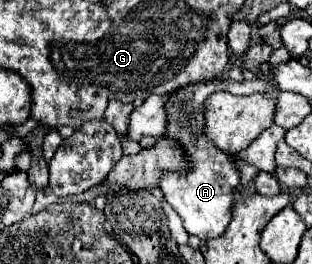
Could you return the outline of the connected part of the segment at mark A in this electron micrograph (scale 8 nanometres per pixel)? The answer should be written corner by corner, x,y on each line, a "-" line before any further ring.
266,79
252,81
212,81
212,85
188,85
188,89
180,89
168,99
168,135
176,137
184,151
188,153
192,165
188,175
178,175
172,171
164,171
160,179
160,189
166,195
166,201
174,207
174,211
184,221
188,235
196,235
202,241
220,237
226,225
232,221
232,207
240,189
240,175
228,155
220,153
206,137
204,137
204,117
202,105
206,97
214,91
230,91
230,93
268,93
270,83

